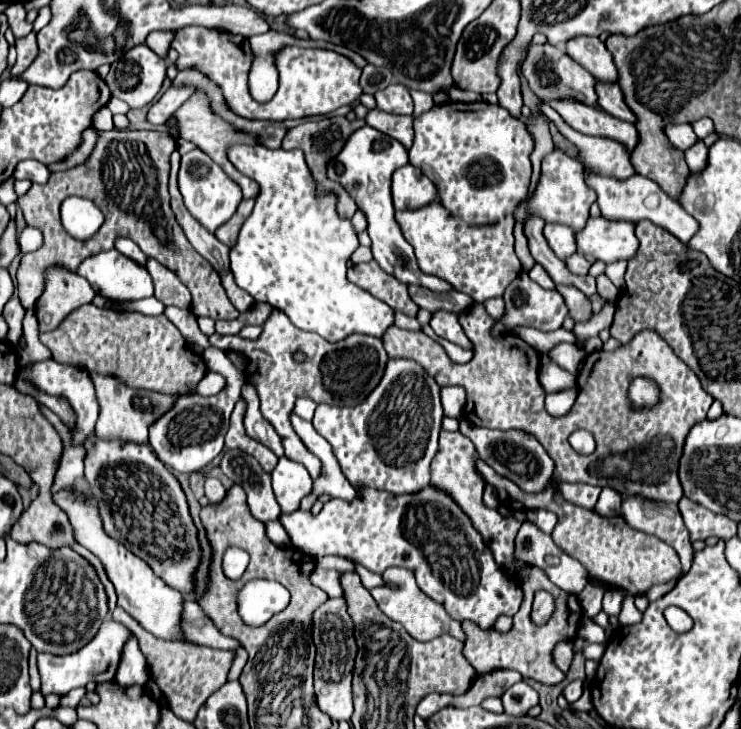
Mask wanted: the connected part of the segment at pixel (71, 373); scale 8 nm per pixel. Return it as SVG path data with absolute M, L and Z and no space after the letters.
M47 359L47 361L41 361L41 363L33 363L25 371L19 371L19 377L27 379L29 383L33 383L37 389L41 389L47 395L65 397L69 401L69 405L73 407L73 411L77 415L75 427L71 431L73 445L81 445L89 435L93 435L95 421L97 421L97 415L99 415L99 405L97 405L95 389L91 385L91 377L89 377L89 373L85 369L77 369L73 365L63 365L63 363L57 363L53 359Z

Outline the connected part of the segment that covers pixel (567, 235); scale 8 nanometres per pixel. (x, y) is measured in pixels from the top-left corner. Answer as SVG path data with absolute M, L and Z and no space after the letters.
M547 223L545 229L543 229L543 235L549 243L549 247L553 249L553 253L559 257L559 259L567 259L569 255L575 253L577 245L575 245L575 231L567 225L561 225L561 223Z

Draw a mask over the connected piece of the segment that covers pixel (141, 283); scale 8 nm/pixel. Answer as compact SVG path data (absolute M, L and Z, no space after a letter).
M117 249L101 251L93 257L87 257L79 265L77 273L91 283L95 293L107 297L109 301L137 301L137 299L153 297L153 281L151 281L151 275L147 273L147 269L135 265L135 261L131 261L129 257L123 257Z

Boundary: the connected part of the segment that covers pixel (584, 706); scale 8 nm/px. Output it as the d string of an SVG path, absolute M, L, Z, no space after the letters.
M590 689L584 690L579 700L576 701L575 703L570 704L570 708L573 711L582 711L582 712L589 712L590 710L592 710L594 707L591 697L591 690Z

